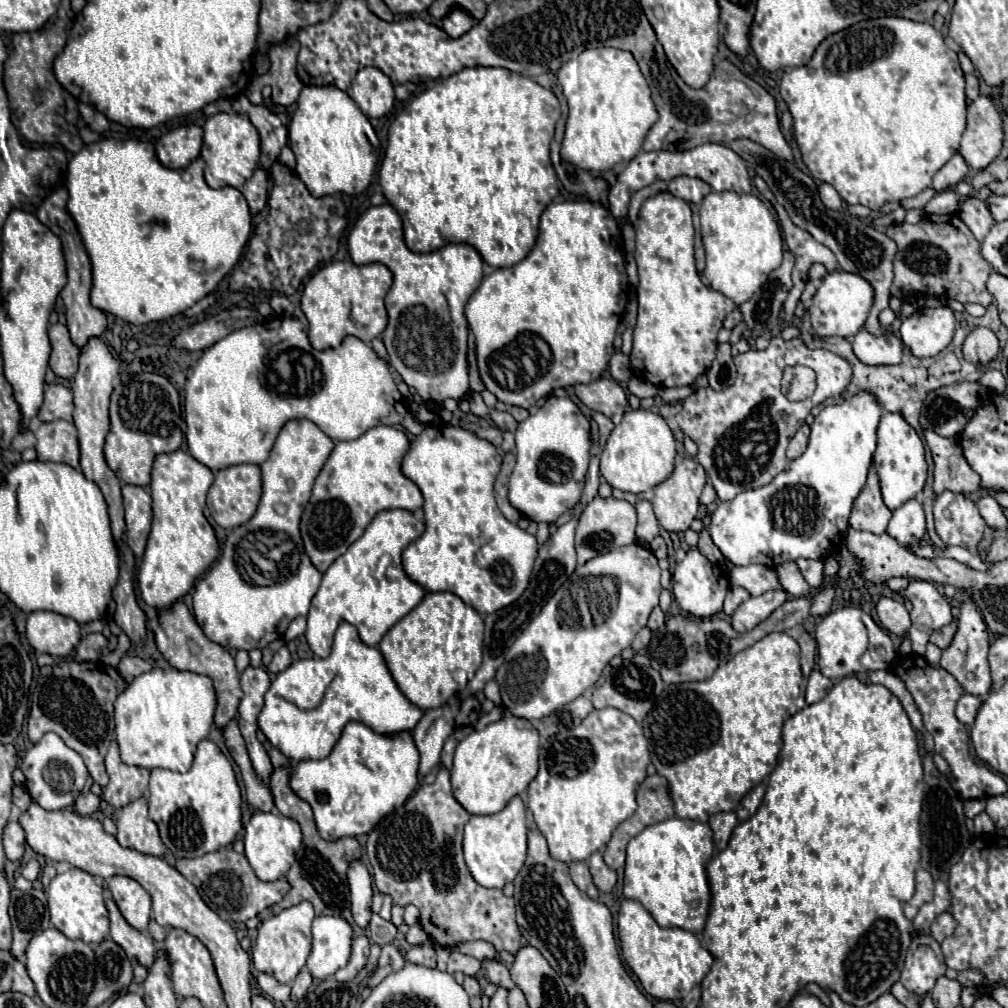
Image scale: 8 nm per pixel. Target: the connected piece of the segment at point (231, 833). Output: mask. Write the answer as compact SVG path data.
M202 740L194 764L185 774L164 768L150 772L148 818L156 822L164 846L174 858L196 858L216 852L236 840L242 828L242 794L232 764L212 740Z

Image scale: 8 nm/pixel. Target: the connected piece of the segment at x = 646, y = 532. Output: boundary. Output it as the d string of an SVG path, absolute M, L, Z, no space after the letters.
M640 498L636 502L636 510L638 510L638 526L636 526L636 538L640 542L652 542L658 532L660 532L660 526L656 522L656 516L654 516L654 510L652 510L652 504L644 498Z

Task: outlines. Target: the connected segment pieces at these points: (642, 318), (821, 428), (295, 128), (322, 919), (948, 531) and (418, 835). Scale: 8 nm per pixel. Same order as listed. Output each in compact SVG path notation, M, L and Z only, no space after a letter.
M668 192L648 198L636 228L636 264L638 264L638 322L634 328L634 346L630 364L634 374L658 388L690 386L708 370L716 354L716 336L722 320L736 308L724 294L702 284L694 266L694 226L688 202Z
M856 394L856 398L848 398L842 404L826 406L810 426L810 442L802 456L790 460L788 466L770 484L740 492L734 500L718 504L716 512L712 514L710 536L720 552L736 566L760 562L768 568L776 568L782 562L796 558L824 560L836 554L840 550L844 532L848 530L848 514L852 510L852 502L866 482L868 466L876 450L876 428L880 422L880 412L882 408L872 398L872 394Z
M306 86L300 92L298 108L288 128L288 146L296 154L296 174L312 196L354 196L368 188L378 156L366 130L372 130L368 118L344 90L336 86Z
M318 916L312 922L312 936L312 952L306 966L314 978L326 980L348 964L352 926L340 916Z
M944 490L934 500L936 532L946 546L962 546L974 550L986 532L986 522L976 504L964 496Z
M440 768L436 774L436 780L432 784L420 786L408 802L386 816L370 834L366 842L366 856L372 864L372 874L378 890L382 894L388 894L392 898L392 904L406 906L414 904L420 910L420 924L426 930L426 934L438 944L450 948L452 944L464 942L464 940L486 940L494 944L498 952L506 950L510 954L516 954L522 946L522 934L516 924L514 914L514 898L508 898L498 888L484 888L480 886L462 856L462 828L468 822L470 814L460 806L460 802L452 794L450 786L450 770Z

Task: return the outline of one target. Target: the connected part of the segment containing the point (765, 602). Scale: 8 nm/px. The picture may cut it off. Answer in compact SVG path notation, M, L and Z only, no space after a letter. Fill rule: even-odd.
M776 588L776 590L764 592L760 596L750 596L732 614L732 628L736 632L750 632L754 626L764 622L784 602L786 602L784 588Z

